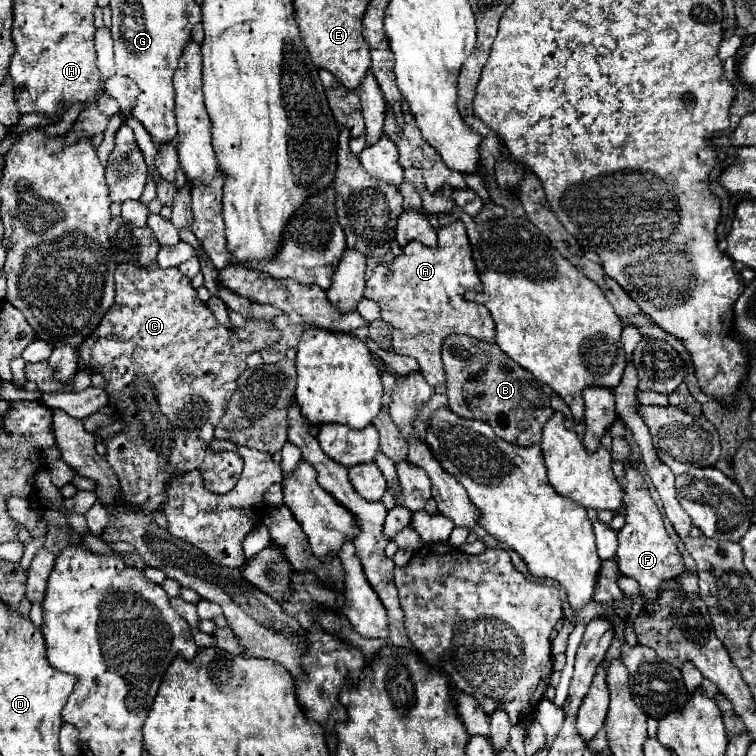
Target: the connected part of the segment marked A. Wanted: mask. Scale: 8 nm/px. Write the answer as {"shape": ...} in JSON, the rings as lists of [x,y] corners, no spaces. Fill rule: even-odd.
{"shape":[[[456,220],[448,226],[438,226],[438,244],[434,248],[412,240],[402,248],[400,256],[380,262],[368,278],[364,294],[380,304],[382,320],[392,326],[394,352],[418,360],[428,384],[440,386],[446,384],[440,360],[440,348],[446,336],[462,332],[494,342],[494,320],[482,304],[464,298],[468,290],[482,290],[482,282],[476,274],[466,228]]]}

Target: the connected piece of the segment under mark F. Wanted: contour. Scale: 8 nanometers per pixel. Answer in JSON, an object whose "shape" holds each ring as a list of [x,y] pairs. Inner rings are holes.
{"shape":[[[628,462],[624,476],[620,478],[620,486],[624,488],[624,508],[626,508],[626,524],[618,532],[618,552],[616,562],[624,576],[634,578],[640,584],[642,594],[652,602],[658,598],[658,586],[662,580],[674,580],[684,572],[682,556],[668,536],[662,514],[658,512],[656,502],[652,500],[644,476]]]}

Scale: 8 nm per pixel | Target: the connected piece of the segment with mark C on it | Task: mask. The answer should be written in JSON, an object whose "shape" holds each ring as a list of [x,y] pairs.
{"shape":[[[152,262],[148,266],[134,266],[134,264],[118,264],[116,268],[116,300],[114,304],[110,306],[110,310],[104,314],[102,322],[98,324],[98,328],[84,340],[84,344],[80,346],[80,362],[94,370],[94,372],[100,372],[106,380],[106,394],[108,394],[108,404],[110,406],[116,406],[118,410],[118,418],[124,422],[124,428],[120,434],[116,436],[110,436],[106,438],[106,458],[114,470],[114,474],[120,478],[120,484],[122,484],[122,496],[136,508],[140,510],[144,516],[152,516],[154,512],[162,512],[162,500],[166,498],[166,476],[170,476],[170,472],[188,472],[188,470],[210,470],[210,486],[218,486],[222,488],[222,484],[226,482],[226,492],[230,492],[240,474],[242,474],[242,458],[236,454],[236,452],[210,452],[210,442],[214,440],[214,428],[218,424],[218,420],[222,418],[222,412],[226,410],[226,404],[230,402],[230,396],[234,394],[236,390],[236,380],[238,376],[246,370],[246,358],[252,354],[252,352],[260,352],[272,344],[276,344],[280,340],[280,330],[270,322],[270,320],[258,320],[258,318],[252,318],[252,320],[246,320],[244,326],[240,328],[234,328],[234,326],[224,326],[220,324],[214,314],[210,312],[210,308],[198,298],[196,290],[192,288],[192,282],[190,278],[182,276],[182,272],[178,268],[160,268],[158,262]]]}

